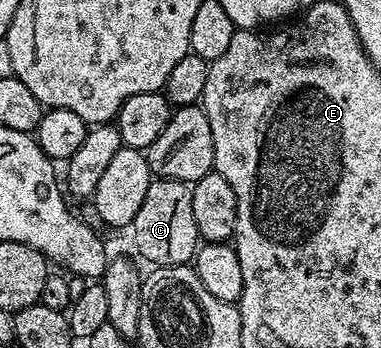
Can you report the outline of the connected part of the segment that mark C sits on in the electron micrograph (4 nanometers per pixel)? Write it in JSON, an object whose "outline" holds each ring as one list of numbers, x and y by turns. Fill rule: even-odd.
{"outline":[[150,180,131,232,138,251,150,261,150,266,189,265,199,248,192,188,184,181]]}

